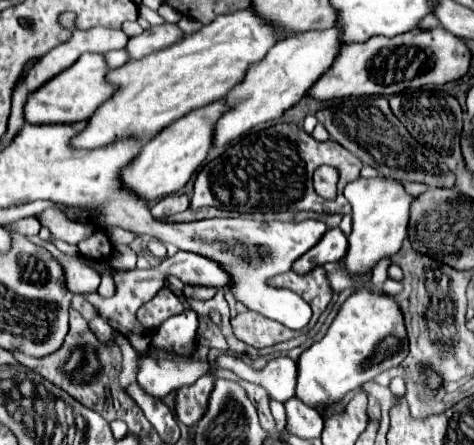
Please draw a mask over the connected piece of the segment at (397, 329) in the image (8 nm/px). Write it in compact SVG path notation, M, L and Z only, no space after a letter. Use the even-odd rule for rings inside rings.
M356 290L346 302L342 314L336 316L334 324L330 326L328 334L312 344L306 352L302 352L298 360L298 386L296 386L296 398L300 398L308 406L332 406L338 402L346 392L360 388L362 384L374 380L384 368L398 366L408 356L408 336L404 328L404 316L400 306L394 302L392 296L378 292L378 290Z

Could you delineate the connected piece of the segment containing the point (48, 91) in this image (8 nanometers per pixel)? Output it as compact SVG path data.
M82 54L76 64L54 76L50 82L46 82L40 90L30 94L24 116L30 124L70 124L70 122L82 122L92 116L92 112L104 104L116 90L112 82L106 80L106 74L110 72L110 66L106 64L104 54Z

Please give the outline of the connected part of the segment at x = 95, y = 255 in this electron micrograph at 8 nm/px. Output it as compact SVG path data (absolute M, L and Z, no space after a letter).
M96 230L92 236L88 236L86 240L82 240L78 244L78 250L80 250L80 256L84 256L88 260L106 260L108 254L112 252L112 246L110 246L110 240L108 240L106 232Z

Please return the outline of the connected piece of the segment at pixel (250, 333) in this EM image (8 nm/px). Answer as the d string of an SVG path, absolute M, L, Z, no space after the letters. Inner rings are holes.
M252 310L242 312L230 320L232 330L238 340L255 348L274 346L278 342L286 342L294 338L294 330L288 330L286 326L278 324L276 320L264 318L262 314L256 314Z

